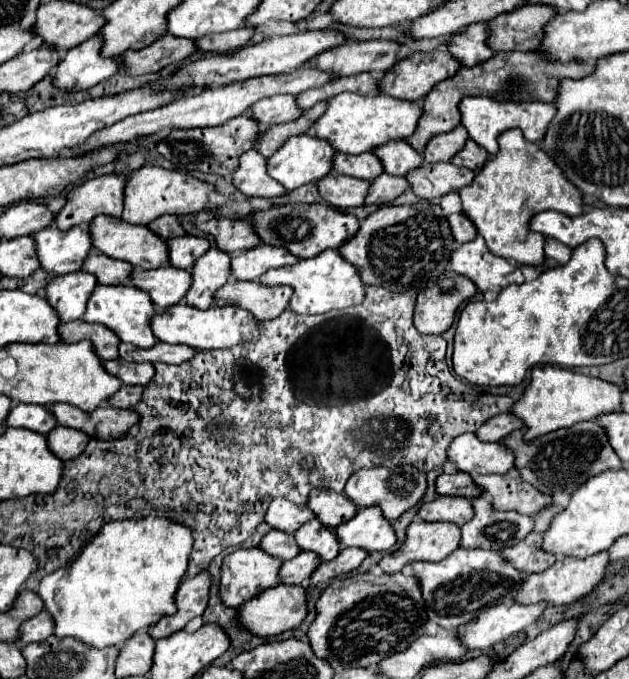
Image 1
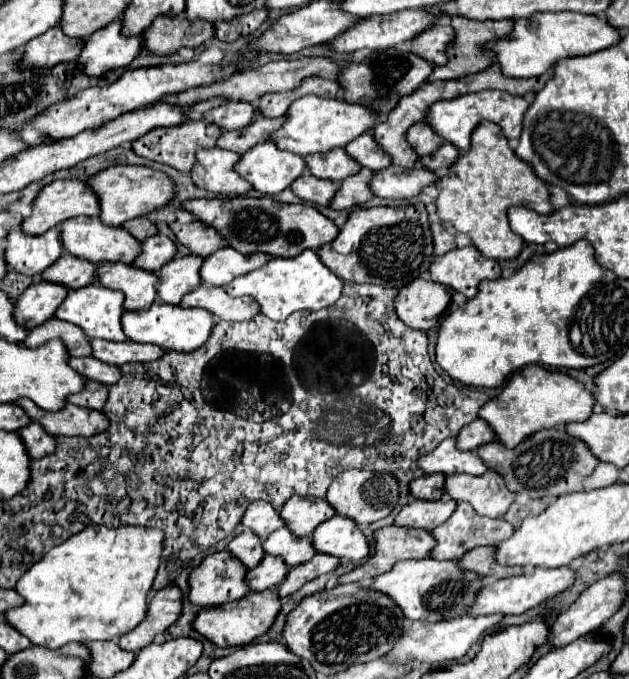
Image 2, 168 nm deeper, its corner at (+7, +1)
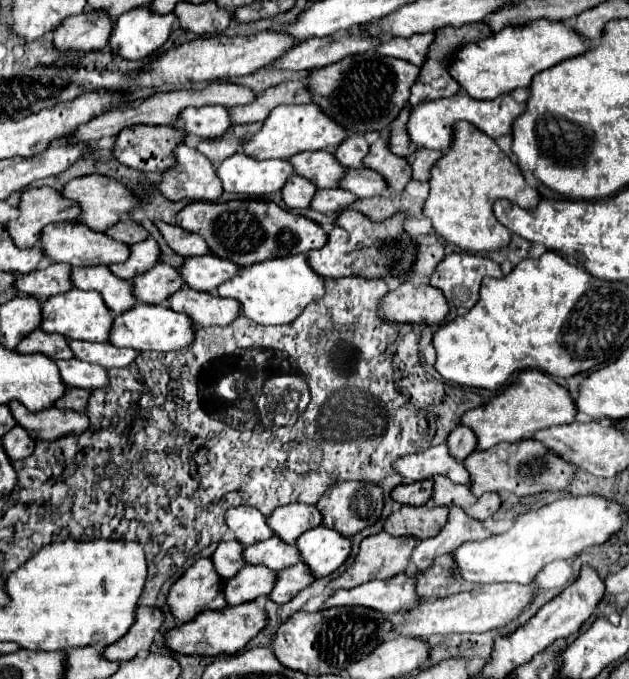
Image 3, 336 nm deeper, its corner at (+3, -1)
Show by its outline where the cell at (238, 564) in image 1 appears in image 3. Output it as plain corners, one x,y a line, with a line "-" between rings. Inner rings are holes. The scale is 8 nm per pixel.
199,558
191,568
187,568
185,574
171,586
167,602
169,602
169,608
171,608
173,616
179,622
193,620
199,612
205,612
205,610
223,610
223,608
227,608
227,600
223,596
223,580
219,578
219,574
215,570
213,560
211,558

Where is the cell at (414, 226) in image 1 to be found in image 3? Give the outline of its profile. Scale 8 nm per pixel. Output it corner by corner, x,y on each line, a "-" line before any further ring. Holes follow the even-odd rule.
347,208
339,214
335,230
329,234
327,244
321,250
309,252
307,260
323,278
343,278
343,276
361,276
361,278
385,278
385,276
407,276
413,270
417,260
417,244
411,234
403,228
391,230
391,220
373,222
359,210

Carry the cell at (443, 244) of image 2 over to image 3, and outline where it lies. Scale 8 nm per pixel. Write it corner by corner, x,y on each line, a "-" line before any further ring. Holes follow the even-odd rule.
423,234
417,238
419,258
415,262
415,272
431,276
437,264
445,258
445,242
437,234

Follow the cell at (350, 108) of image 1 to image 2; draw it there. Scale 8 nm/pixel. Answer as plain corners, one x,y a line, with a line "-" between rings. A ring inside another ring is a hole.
301,96
287,108
285,122
279,130
275,130
269,140
277,144
279,150
295,152
299,156
315,154
315,152
329,152
333,148
345,148
351,140
359,134
367,132
375,126
377,116
359,104
347,104
339,98
321,98
321,96

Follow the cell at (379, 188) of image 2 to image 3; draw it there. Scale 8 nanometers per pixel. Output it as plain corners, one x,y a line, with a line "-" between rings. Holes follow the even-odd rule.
347,170
347,178
343,178
343,186
345,190
353,192
359,198
371,198
371,196
383,196
389,192
387,180
375,172
375,170

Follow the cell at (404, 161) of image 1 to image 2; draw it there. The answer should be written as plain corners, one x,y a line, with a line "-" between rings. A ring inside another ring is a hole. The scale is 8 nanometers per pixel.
371,134
357,136
357,140
353,140
351,144
347,144
345,152
353,160
357,160
363,168
369,168
373,172
391,166
391,158
375,144
375,140
373,140

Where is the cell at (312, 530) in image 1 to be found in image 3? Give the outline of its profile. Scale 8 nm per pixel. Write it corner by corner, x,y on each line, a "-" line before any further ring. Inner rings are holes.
273,536
269,540
263,540
263,542
257,542
255,546
245,548
243,556
247,558
249,564
263,564
275,572
301,562
299,548
295,548
293,544
281,542
279,536

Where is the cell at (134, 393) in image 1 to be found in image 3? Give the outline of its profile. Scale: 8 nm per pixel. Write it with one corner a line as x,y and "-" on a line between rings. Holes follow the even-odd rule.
69,388
67,394
63,398
59,398
59,402
55,402
57,408
67,408
67,410
77,410
83,412
87,408
91,390
79,390
79,388

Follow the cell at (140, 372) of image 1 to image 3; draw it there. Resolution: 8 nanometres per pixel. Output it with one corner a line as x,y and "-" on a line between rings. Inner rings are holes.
77,358
71,360
57,360
57,366
61,370
61,378
67,386
77,388
105,388
109,384
109,374
103,366
89,364

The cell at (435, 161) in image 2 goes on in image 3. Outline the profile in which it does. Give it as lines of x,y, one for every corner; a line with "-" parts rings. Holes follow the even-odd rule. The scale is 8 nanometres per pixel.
419,148
415,154
411,154
407,160
409,160
411,168
413,168
413,178
415,180
429,180
433,164
441,156
443,156
443,152
439,152
439,150
427,150
427,148

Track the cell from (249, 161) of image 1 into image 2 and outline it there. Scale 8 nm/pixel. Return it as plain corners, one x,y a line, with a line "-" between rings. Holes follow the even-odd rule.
209,148
209,150
199,150
195,158
197,162
195,168
191,170
191,180
197,188
227,198
251,192
251,184
233,170
235,162
239,160
239,154
221,148

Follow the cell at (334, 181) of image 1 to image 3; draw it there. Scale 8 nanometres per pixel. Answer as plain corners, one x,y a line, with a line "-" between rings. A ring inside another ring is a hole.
297,174
291,176
287,180
287,186
283,186
283,190
281,190
283,200
289,208
307,208
313,200
315,192
317,192
317,186
311,180
297,176

